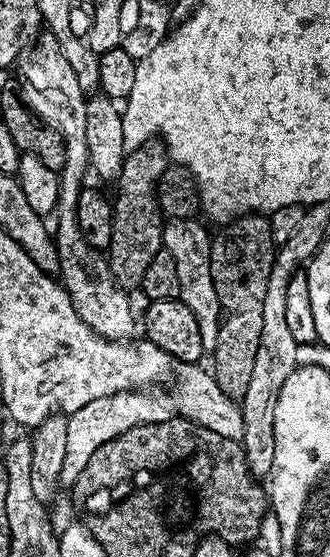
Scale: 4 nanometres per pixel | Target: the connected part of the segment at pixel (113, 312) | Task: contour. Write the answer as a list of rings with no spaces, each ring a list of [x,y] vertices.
[[[43,32],[38,39],[40,43],[40,54],[34,53],[30,59],[28,57],[21,58],[18,63],[21,73],[24,75],[23,82],[27,85],[23,88],[26,97],[26,104],[43,120],[47,125],[52,126],[62,136],[64,143],[64,167],[60,171],[58,182],[60,183],[60,195],[58,196],[59,213],[59,229],[55,231],[54,245],[58,248],[58,273],[60,274],[60,284],[66,293],[72,299],[72,303],[76,307],[76,315],[80,315],[80,319],[84,323],[88,323],[88,327],[98,337],[104,337],[108,341],[130,341],[135,336],[134,333],[134,309],[130,306],[131,294],[127,290],[121,289],[116,283],[116,279],[112,279],[112,271],[110,263],[105,252],[93,249],[84,239],[84,235],[80,235],[80,227],[76,223],[76,203],[80,191],[84,187],[82,181],[86,177],[86,169],[91,168],[90,152],[88,151],[87,139],[87,103],[88,97],[85,90],[80,87],[79,79],[76,78],[75,71],[69,66],[68,61],[64,57],[64,53],[60,50],[59,44],[56,43],[55,37],[50,32]]]

